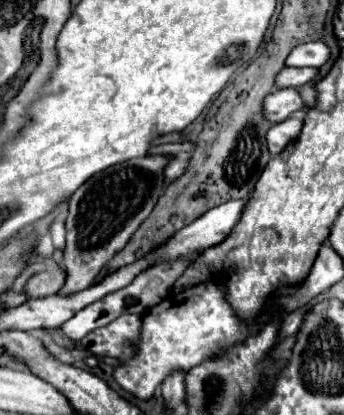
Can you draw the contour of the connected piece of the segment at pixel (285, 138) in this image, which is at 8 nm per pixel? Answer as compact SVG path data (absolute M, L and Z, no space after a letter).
M287 118L279 124L273 124L267 132L267 150L271 154L277 154L279 150L283 150L287 146L287 142L291 142L291 138L295 138L299 134L303 120L301 118Z

